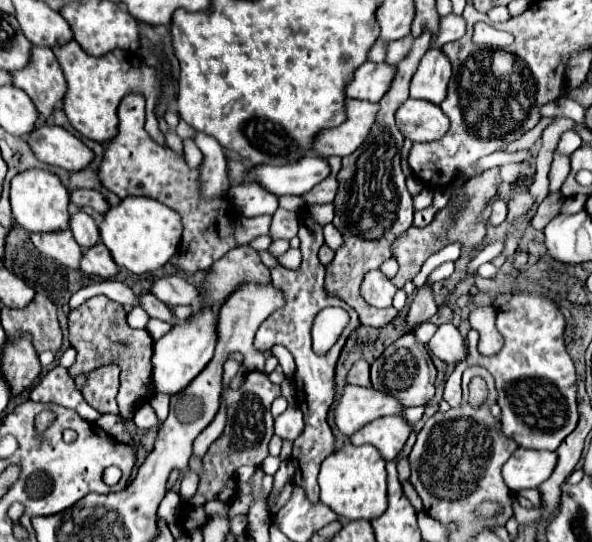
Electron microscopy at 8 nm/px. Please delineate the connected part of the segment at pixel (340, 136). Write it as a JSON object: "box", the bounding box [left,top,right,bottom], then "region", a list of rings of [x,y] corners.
{"box":[313,100,379,158],"region":[[[347,100],[347,120],[337,128],[323,130],[313,142],[313,152],[321,158],[349,156],[359,148],[363,138],[367,138],[377,112],[379,104]]]}

